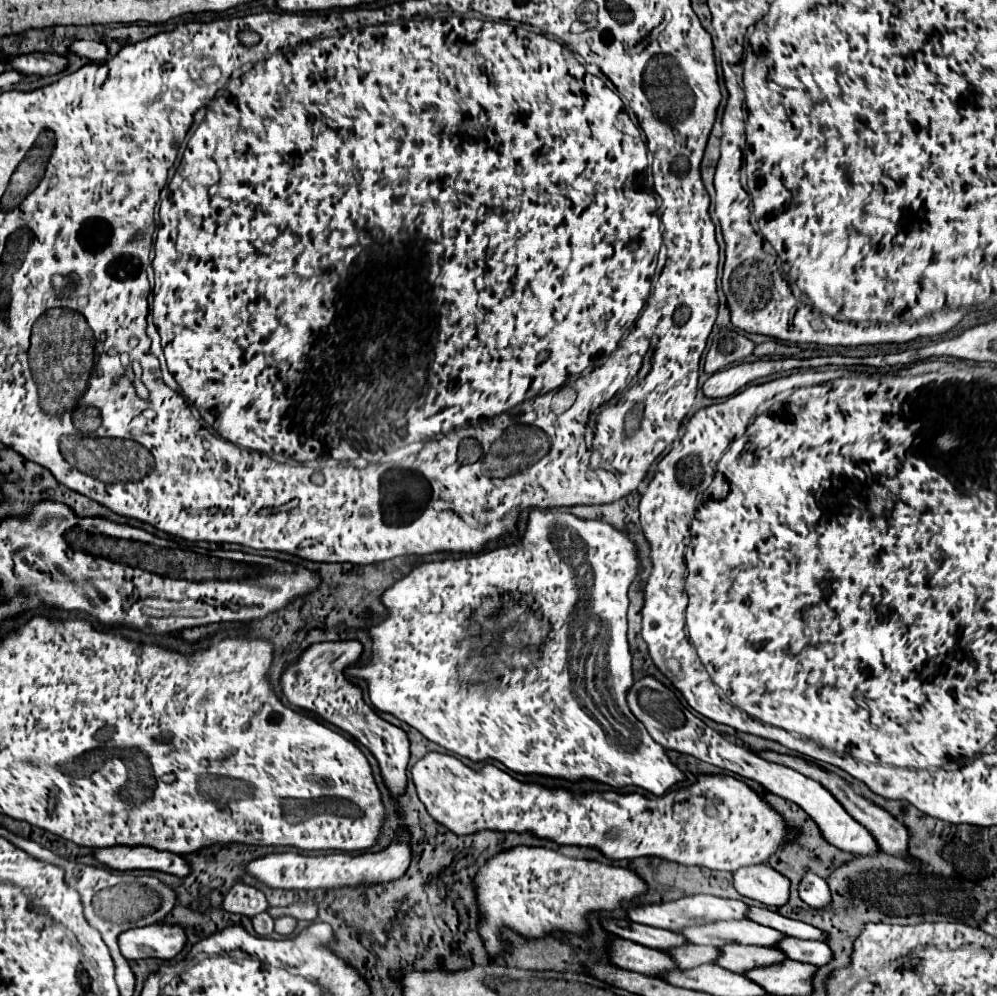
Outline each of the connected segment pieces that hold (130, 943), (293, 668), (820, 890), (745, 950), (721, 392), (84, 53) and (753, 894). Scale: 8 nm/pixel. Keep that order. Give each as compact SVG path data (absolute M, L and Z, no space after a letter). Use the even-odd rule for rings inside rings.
M153 924L145 928L131 928L119 938L121 954L129 960L139 958L175 958L187 942L185 930L179 924Z
M357 640L323 642L317 646L311 646L309 650L305 650L305 654L301 654L301 658L295 664L291 664L285 670L281 680L283 694L291 706L319 714L323 720L335 724L337 728L349 732L353 738L365 744L371 750L371 754L377 758L389 790L393 792L393 796L399 796L401 790L405 790L407 786L405 770L409 762L409 738L397 726L391 726L385 720L381 720L375 714L375 710L363 702L361 688L345 680L343 670L349 664L357 662L361 652L363 652L363 646Z
M809 872L801 878L799 882L799 898L813 906L813 908L821 908L821 906L827 906L829 904L829 888L827 888L827 882L823 878L819 878L817 874Z
M725 944L719 948L717 962L721 968L743 974L753 966L769 966L769 962L785 960L785 956L775 948L765 946L747 946L747 944Z
M781 358L781 360L757 360L757 362L743 362L737 366L731 366L727 370L719 370L703 384L703 394L707 398L729 398L745 384L765 378L775 372L793 370L793 368L819 368L825 364L833 364L831 358L809 358L809 360L797 360L797 358Z
M77 40L71 42L71 52L81 56L81 58L89 58L89 60L105 60L109 50L103 42L85 42L85 40Z
M767 864L743 866L733 872L735 890L765 906L783 906L789 898L789 880Z

